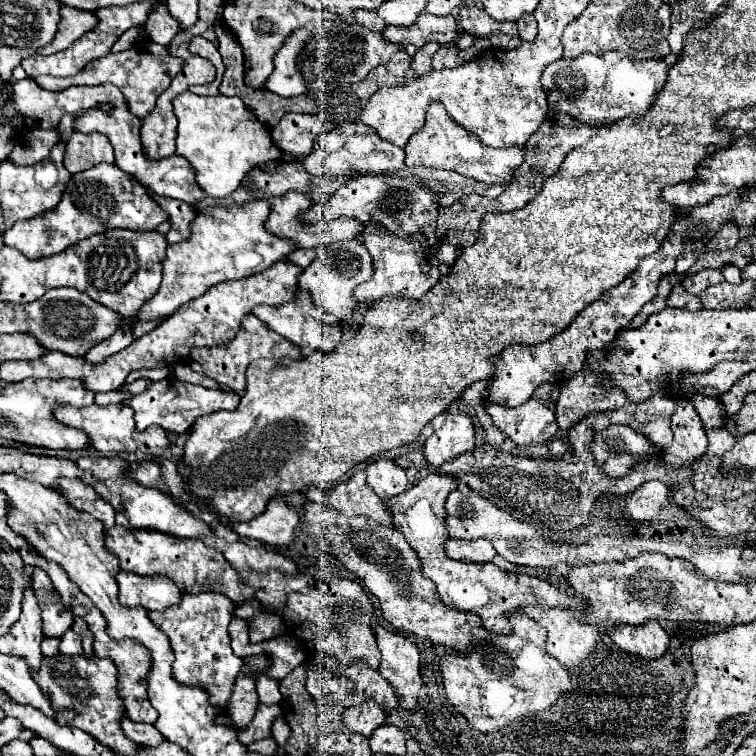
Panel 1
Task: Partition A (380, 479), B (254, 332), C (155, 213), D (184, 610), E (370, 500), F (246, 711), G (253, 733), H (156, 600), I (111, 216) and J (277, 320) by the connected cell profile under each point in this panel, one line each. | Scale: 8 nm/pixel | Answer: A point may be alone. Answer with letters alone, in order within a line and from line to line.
A
B
C I
D
E
F
G
H
J

